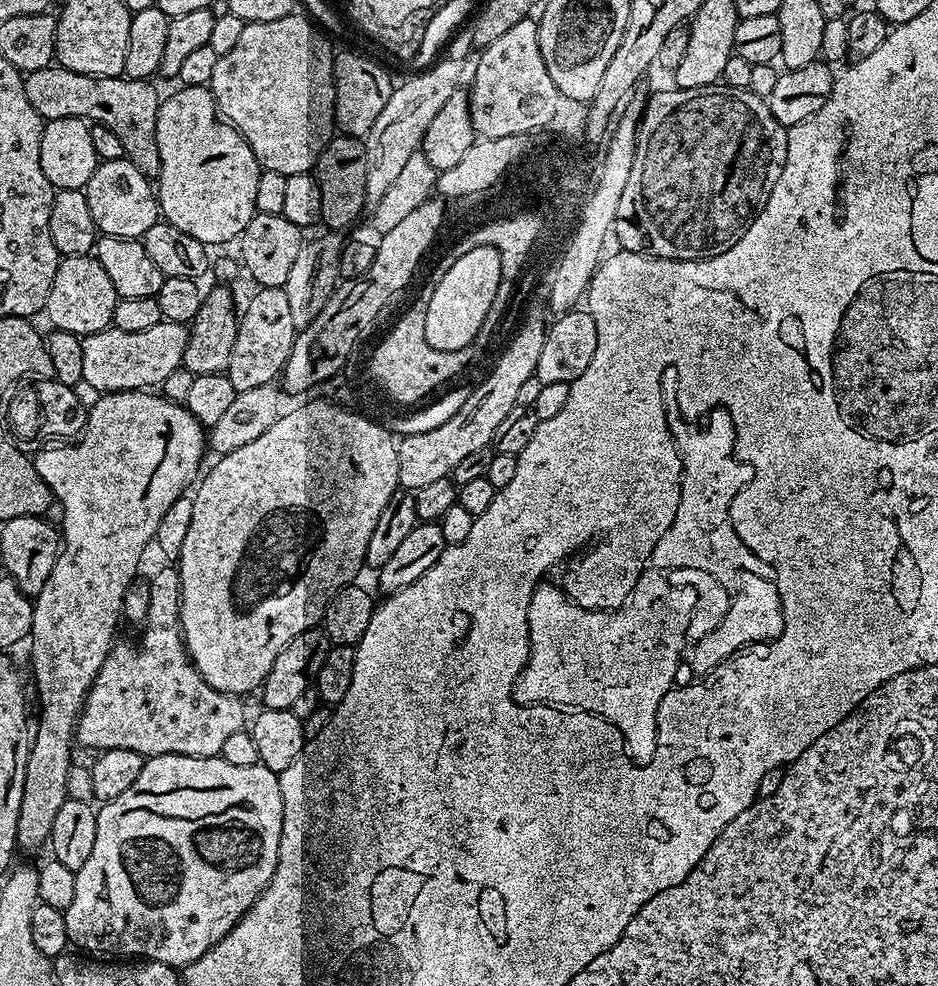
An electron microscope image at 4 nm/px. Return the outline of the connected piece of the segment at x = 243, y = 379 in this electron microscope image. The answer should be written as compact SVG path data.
M260 288L248 300L248 305L243 305L239 313L238 334L234 338L234 351L230 354L230 366L226 375L230 382L234 382L237 394L246 390L254 390L254 386L266 386L281 379L286 362L292 353L292 347L298 335L298 329L290 315L290 301L286 299L283 288Z

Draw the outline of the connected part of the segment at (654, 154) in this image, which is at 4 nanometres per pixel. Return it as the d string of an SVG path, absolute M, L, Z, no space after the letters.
M723 82L707 84L701 88L669 88L669 92L656 92L652 97L647 97L644 114L638 125L638 151L634 158L634 170L630 170L626 190L618 201L614 240L620 243L617 245L623 251L643 252L662 260L705 260L730 250L760 215L772 192L772 185L779 182L784 173L784 163L788 157L788 128L780 124L778 118L774 118L767 99L756 96L747 88L731 88Z

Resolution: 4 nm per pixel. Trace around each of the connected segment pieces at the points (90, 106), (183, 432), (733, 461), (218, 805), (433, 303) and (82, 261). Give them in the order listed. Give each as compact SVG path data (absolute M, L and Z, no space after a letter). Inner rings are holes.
M59 66L47 69L48 96L30 95L30 106L47 122L58 118L78 118L92 124L106 126L118 138L124 147L124 156L132 161L142 174L149 178L159 177L160 155L158 154L158 110L162 99L156 93L151 79L131 80L123 74L119 76L91 76L78 74Z
M137 390L134 392L105 392L98 402L94 402L88 409L88 421L83 432L80 433L75 442L68 442L65 448L44 448L37 456L34 456L34 463L38 474L50 486L55 503L58 505L58 512L64 515L64 528L62 524L62 547L58 558L54 562L54 570L50 570L50 578L46 578L46 586L36 597L32 606L32 630L30 641L32 640L32 676L36 679L36 688L40 691L40 725L35 725L34 739L31 741L28 750L28 761L26 762L26 782L22 786L22 810L18 814L18 834L16 835L17 849L32 852L35 848L40 848L49 843L54 826L54 818L62 806L62 802L68 799L68 772L74 763L72 748L74 749L74 737L76 735L76 719L80 716L80 711L84 708L84 700L88 696L88 691L92 689L92 684L96 680L98 670L106 662L108 652L114 643L112 635L116 632L116 623L121 623L124 610L124 595L132 581L137 579L140 568L140 559L144 556L144 551L150 548L155 541L158 522L166 515L166 510L174 506L174 502L179 496L185 495L189 491L190 485L197 479L201 471L200 459L206 453L206 429L203 424L199 424L190 414L183 403L167 400L162 394L153 394L148 390Z
M673 367L664 369L658 395L664 399L662 411L668 420L668 430L682 465L682 475L676 517L668 533L660 537L654 546L651 567L656 570L706 570L706 574L722 582L739 581L742 574L750 574L757 567L758 561L738 538L730 518L730 506L734 498L754 475L751 463L734 454L738 448L736 427L732 425L728 410L719 407L707 413L703 421L704 428L695 428L692 425L695 423L684 417L680 403L676 400L676 370Z
M162 754L145 759L142 774L134 781L134 786L118 798L107 801L97 811L98 834L94 837L94 850L90 850L90 858L86 858L79 870L76 871L74 882L74 902L70 902L64 911L66 918L66 934L69 945L76 944L88 954L108 954L113 952L116 958L143 958L166 962L172 968L180 970L185 964L194 962L206 954L243 918L254 906L256 899L264 893L266 886L274 878L274 870L278 866L278 846L282 838L282 790L277 773L265 768L263 764L254 766L230 766L218 756L179 756L178 754Z
M489 245L478 246L467 251L454 263L435 287L430 302L426 306L426 342L434 350L443 352L463 352L471 349L482 322L486 321L494 294L502 282L502 263L498 250Z
M95 255L66 256L61 259L54 274L54 286L50 286L46 313L48 312L48 320L53 329L61 328L83 338L102 332L112 324L117 299L114 285L111 284L106 270L102 270Z

